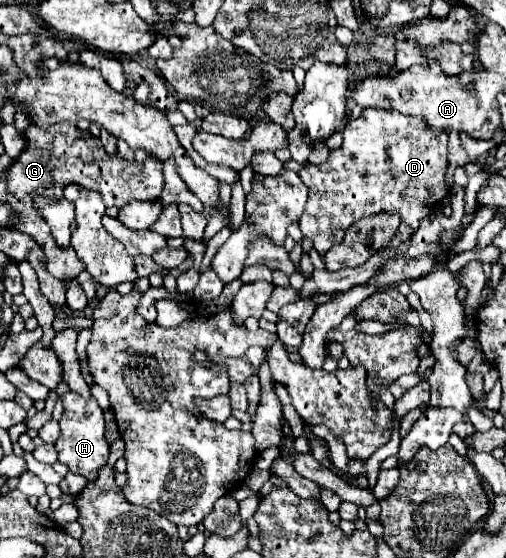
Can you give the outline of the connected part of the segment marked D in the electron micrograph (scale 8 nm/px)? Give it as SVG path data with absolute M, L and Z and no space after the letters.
M364 108L356 120L346 124L342 134L342 146L332 150L324 164L304 164L298 172L310 190L300 230L324 258L360 218L398 210L400 228L386 246L396 248L416 232L424 216L430 216L430 208L440 206L450 194L444 182L448 170L448 134L430 132L414 116L402 116L386 108Z

